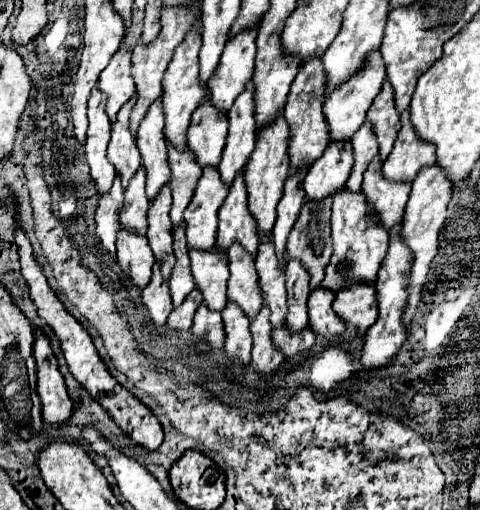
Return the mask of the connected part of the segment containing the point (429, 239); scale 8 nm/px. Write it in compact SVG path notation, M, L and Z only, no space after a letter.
M425 167L421 169L421 173L415 177L413 187L411 187L411 195L407 201L407 209L405 209L405 217L401 223L401 241L411 249L413 253L413 261L411 261L411 269L409 269L409 285L407 285L407 305L403 309L403 325L409 331L411 321L417 313L417 305L421 301L421 289L423 283L427 279L429 273L429 265L433 261L433 257L437 255L437 239L439 239L439 231L445 223L445 211L447 211L447 203L451 201L451 185L449 179L445 177L445 173L437 167Z

